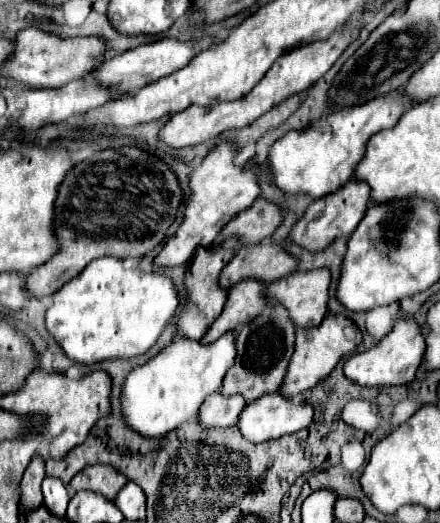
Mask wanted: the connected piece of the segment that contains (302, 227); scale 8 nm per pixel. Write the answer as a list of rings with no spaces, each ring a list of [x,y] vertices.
[[[351,180],[341,190],[333,192],[331,196],[319,198],[313,204],[309,204],[309,208],[305,210],[305,214],[299,218],[299,222],[289,232],[289,240],[295,242],[295,244],[299,244],[301,248],[305,248],[309,252],[321,252],[333,240],[337,240],[337,238],[349,238],[353,234],[353,230],[357,228],[357,224],[365,216],[367,202],[369,202],[369,186],[365,182],[359,184],[359,182]]]

